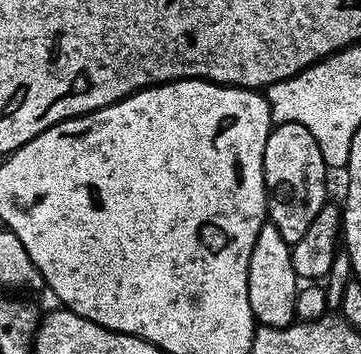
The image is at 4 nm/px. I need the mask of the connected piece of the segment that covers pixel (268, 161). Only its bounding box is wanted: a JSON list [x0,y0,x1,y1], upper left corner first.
[263,124,327,245]

